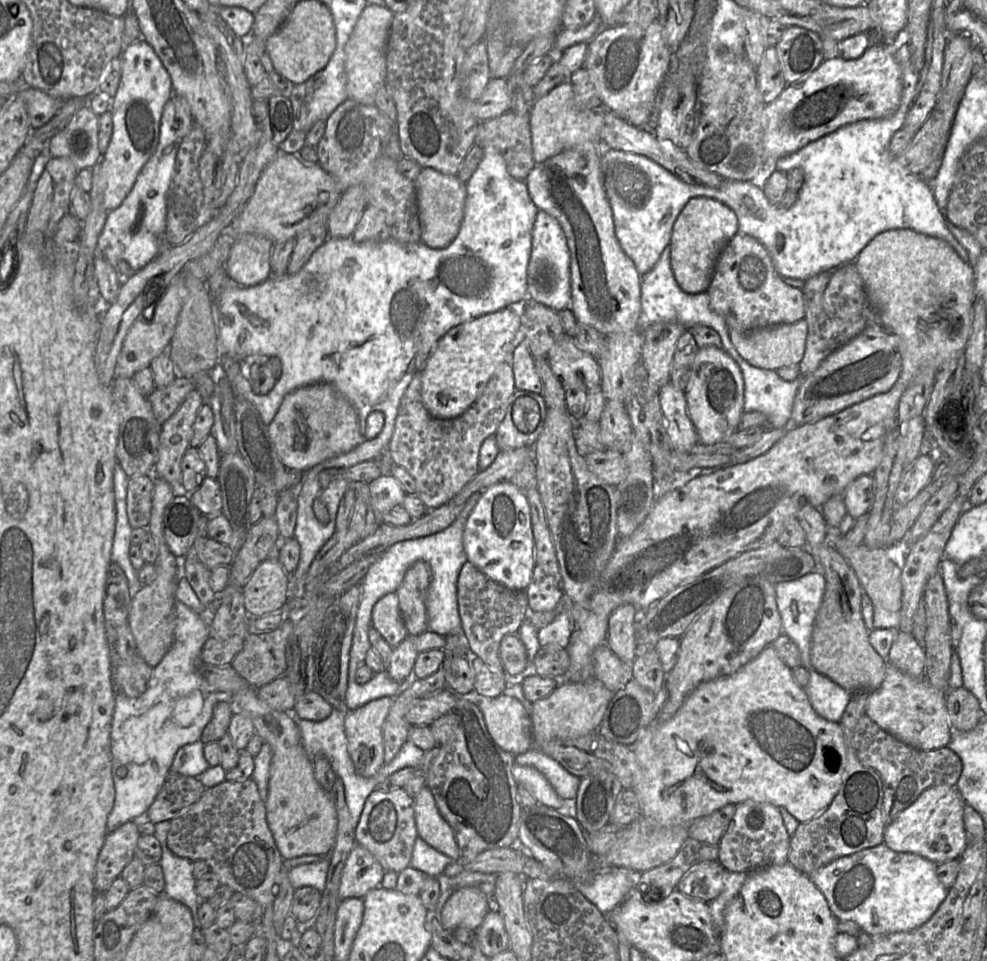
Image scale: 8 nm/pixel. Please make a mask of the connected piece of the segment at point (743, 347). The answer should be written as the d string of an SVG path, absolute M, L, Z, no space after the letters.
M730 314L725 320L735 350L750 365L776 371L782 367L797 366L801 362L806 347L808 332L805 319L793 324L781 324L755 330L744 329Z

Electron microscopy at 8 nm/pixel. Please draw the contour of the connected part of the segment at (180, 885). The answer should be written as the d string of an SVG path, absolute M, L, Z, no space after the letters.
M170 820L155 824L154 836L162 849L159 864L164 875L164 895L187 906L192 914L195 928L200 927L197 911L201 901L195 892L196 879L192 873L190 859L175 855L167 846L167 834Z

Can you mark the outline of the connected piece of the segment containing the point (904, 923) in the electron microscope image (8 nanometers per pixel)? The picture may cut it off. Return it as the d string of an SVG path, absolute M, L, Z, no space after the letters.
M885 843L840 857L810 876L839 921L853 921L870 936L911 931L922 926L946 899L946 888L936 875L937 864L913 853L895 852Z

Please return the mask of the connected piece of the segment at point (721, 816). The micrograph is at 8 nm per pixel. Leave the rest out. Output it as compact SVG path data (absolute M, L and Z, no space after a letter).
M727 804L713 813L699 817L689 824L689 839L718 845L735 814L736 806Z

